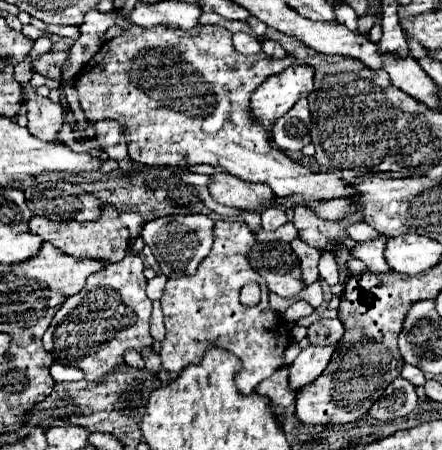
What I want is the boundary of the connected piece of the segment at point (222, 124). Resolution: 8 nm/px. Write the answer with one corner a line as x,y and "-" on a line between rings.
131,26
117,38
105,42
91,62
75,78
81,108
87,122
117,120
127,132
129,158
137,164
157,164
185,168
193,164
221,166
225,172
245,180
269,184
275,196
309,196
309,198
339,198
349,194
349,186
337,180
335,174
313,174
301,164
287,158
285,152
273,148
267,132
251,118
249,98
253,90
269,76
293,64
291,56
281,60
267,58
259,52
253,56
239,54
231,44
231,32
223,26
195,26
195,30
175,30
173,26
139,28

